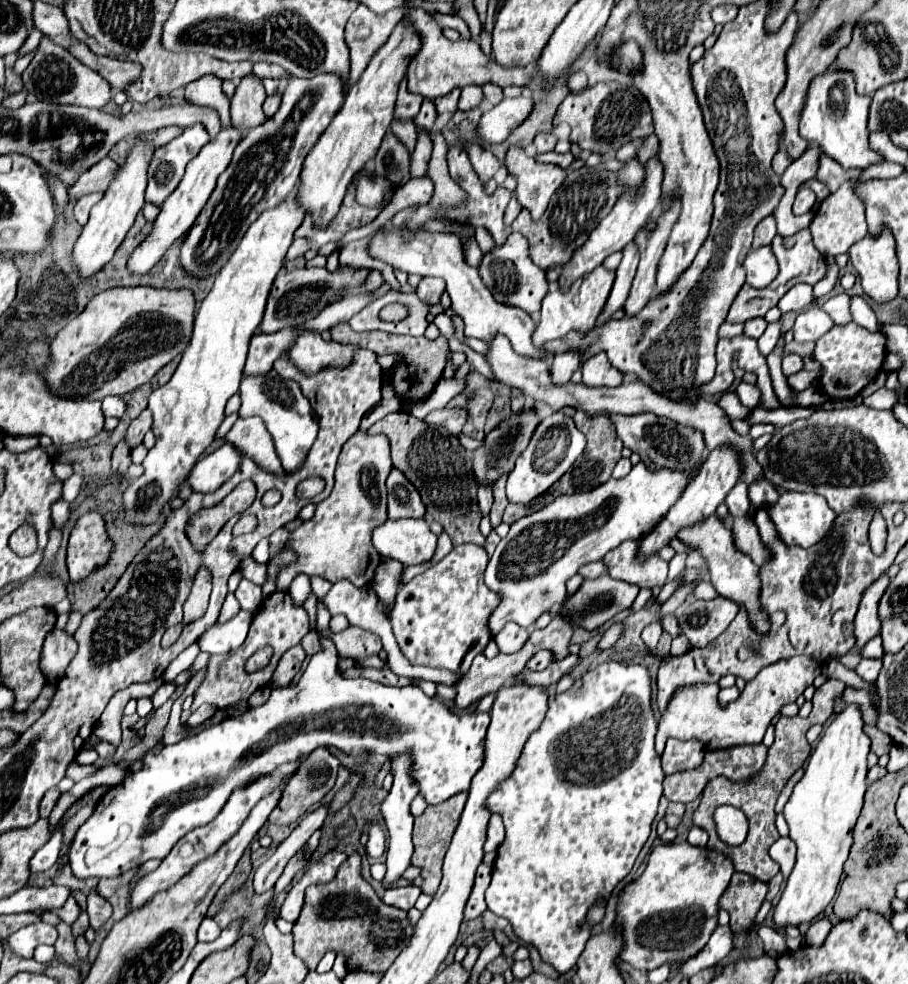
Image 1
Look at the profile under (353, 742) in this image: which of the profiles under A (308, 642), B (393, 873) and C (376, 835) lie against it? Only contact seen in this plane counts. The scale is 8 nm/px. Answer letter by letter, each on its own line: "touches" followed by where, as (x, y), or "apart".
A: touches (320, 645)
B: touches (409, 770)
C: apart

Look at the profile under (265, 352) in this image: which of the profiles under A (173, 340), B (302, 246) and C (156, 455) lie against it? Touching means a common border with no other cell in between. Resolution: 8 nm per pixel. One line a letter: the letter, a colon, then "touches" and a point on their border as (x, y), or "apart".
A: apart
B: apart
C: touches (247, 353)

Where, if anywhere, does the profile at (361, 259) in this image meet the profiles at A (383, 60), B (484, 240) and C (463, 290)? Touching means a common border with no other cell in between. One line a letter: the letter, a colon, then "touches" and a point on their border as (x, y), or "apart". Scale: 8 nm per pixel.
A: apart
B: apart
C: touches (376, 257)

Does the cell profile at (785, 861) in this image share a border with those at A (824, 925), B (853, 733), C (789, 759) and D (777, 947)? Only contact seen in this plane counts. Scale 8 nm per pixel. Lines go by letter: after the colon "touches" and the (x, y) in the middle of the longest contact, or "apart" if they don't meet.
A: apart
B: touches (795, 855)
C: touches (770, 855)
D: apart

